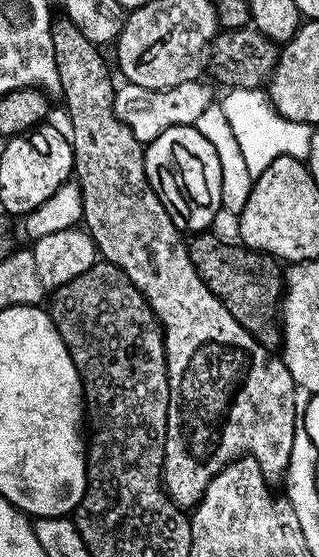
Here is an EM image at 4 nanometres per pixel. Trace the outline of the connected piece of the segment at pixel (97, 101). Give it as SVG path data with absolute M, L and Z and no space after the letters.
M66 16L53 17L52 39L54 40L54 60L60 77L60 94L62 99L64 98L65 108L68 109L68 122L72 125L72 134L70 133L72 168L75 181L79 183L81 190L83 229L87 230L88 235L94 240L99 257L103 261L114 263L122 272L126 272L128 279L136 285L138 292L142 292L142 296L148 302L148 307L156 313L156 318L164 328L164 355L168 365L170 400L168 401L168 423L166 424L166 440L164 441L164 477L162 481L168 499L181 508L195 507L201 496L204 495L204 490L210 484L210 480L218 472L222 472L222 468L226 468L237 458L245 456L258 460L258 464L266 476L283 475L290 460L290 448L294 448L294 432L298 425L298 402L296 406L298 387L296 381L290 376L283 357L273 356L265 346L258 344L258 340L254 336L250 336L250 332L246 332L246 328L242 328L242 324L238 324L238 320L234 320L234 316L230 316L228 309L216 299L214 292L210 292L210 288L206 288L206 284L198 276L198 272L190 260L185 235L174 224L174 220L170 220L170 212L166 212L162 200L158 200L158 196L146 176L146 168L144 167L145 143L139 142L134 136L134 132L130 132L130 128L126 128L126 124L122 124L122 120L118 120L118 116L114 112L114 104L112 103L114 85L112 86L112 78L108 75L108 68L100 56L101 47L97 43L86 40L86 36L82 36L82 32L78 32L76 25Z

